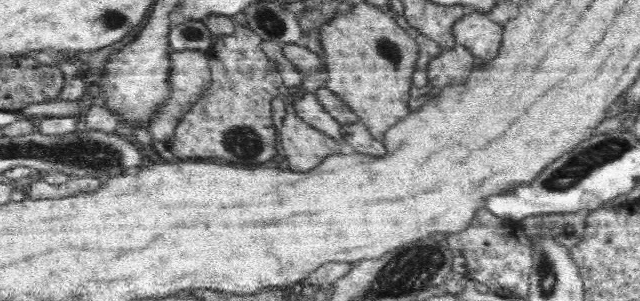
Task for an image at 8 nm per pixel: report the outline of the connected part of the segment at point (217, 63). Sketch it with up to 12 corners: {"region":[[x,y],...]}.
{"region":[[242,25],[206,50],[211,86],[175,126],[175,160],[277,154],[282,76]]}

